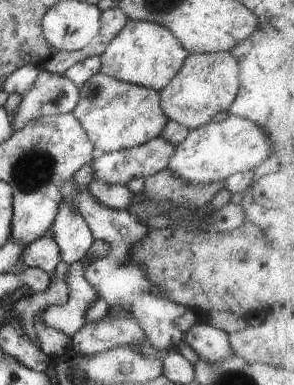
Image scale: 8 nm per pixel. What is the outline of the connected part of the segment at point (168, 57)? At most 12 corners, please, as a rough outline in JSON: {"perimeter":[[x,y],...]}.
{"perimeter":[[127,20],[99,72],[158,92],[187,50],[165,25]]}

